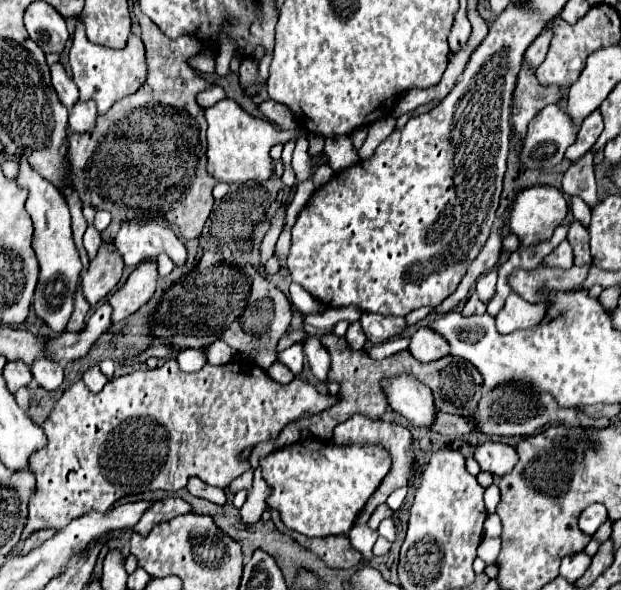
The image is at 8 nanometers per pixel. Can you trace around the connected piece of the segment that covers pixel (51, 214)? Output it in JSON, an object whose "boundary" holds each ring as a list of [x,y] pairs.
{"boundary":[[[20,160],[20,176],[16,182],[30,192],[26,210],[34,222],[32,248],[40,262],[40,276],[34,290],[34,312],[50,330],[64,332],[74,310],[74,294],[78,290],[78,280],[82,272],[82,262],[70,230],[70,212],[62,194],[38,172],[34,172],[26,160]]]}

